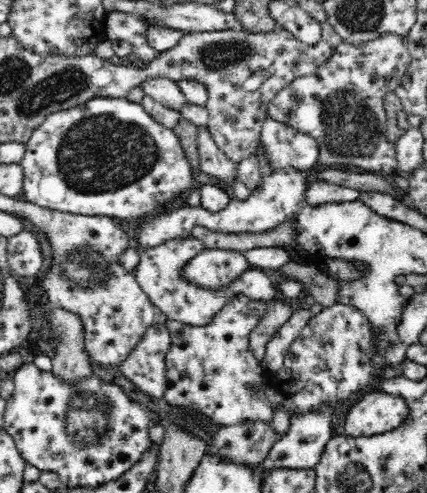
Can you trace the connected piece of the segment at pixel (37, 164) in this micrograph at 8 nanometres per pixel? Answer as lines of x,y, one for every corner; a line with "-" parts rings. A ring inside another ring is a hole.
98,96
97,98
86,100
86,103
78,103
76,107
54,111
54,113
50,114
34,129
28,143
25,143
25,154
23,155
21,164
22,168
24,168
23,195
27,202
34,203
42,208
62,211
66,214
98,215
108,218
117,217
129,223
136,223
153,214
158,214
166,210
171,205
171,202
177,203
186,200
189,194
188,189
190,187
196,187
194,181
197,173
191,170
191,166
188,164
188,158
186,158
186,152
184,152
184,148
180,145
178,136
171,129
157,123
146,113
141,104
132,102
128,98
103,98
102,96

